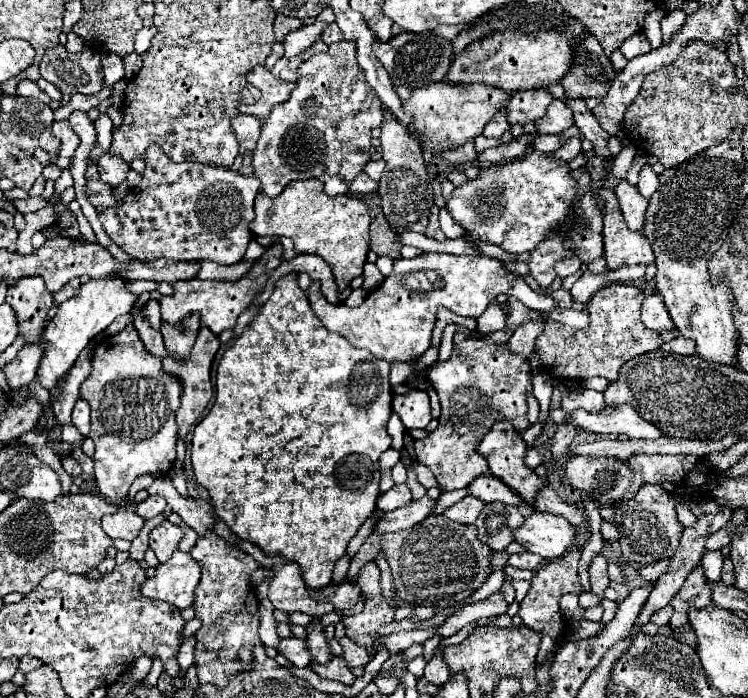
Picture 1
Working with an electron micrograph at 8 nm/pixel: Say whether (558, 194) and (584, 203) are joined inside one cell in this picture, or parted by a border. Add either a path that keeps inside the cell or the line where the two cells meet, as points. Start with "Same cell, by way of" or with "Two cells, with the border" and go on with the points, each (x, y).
Two cells, with the border (549, 233), (552, 228), (560, 226), (560, 224), (569, 220), (571, 205), (574, 203), (578, 189), (578, 183), (573, 179), (570, 170)

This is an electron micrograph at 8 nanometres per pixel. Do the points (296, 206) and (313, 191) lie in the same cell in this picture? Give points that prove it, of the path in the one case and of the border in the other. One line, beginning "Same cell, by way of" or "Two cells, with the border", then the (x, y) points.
Same cell, by way of (306, 201)

